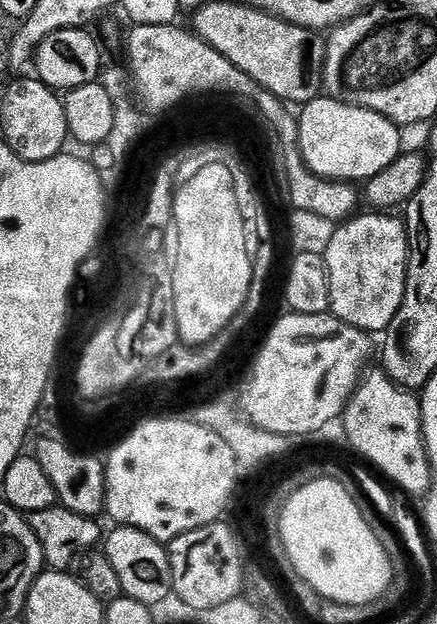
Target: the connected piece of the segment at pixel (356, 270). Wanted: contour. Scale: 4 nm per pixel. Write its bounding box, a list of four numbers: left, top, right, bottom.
[323,212,409,334]

